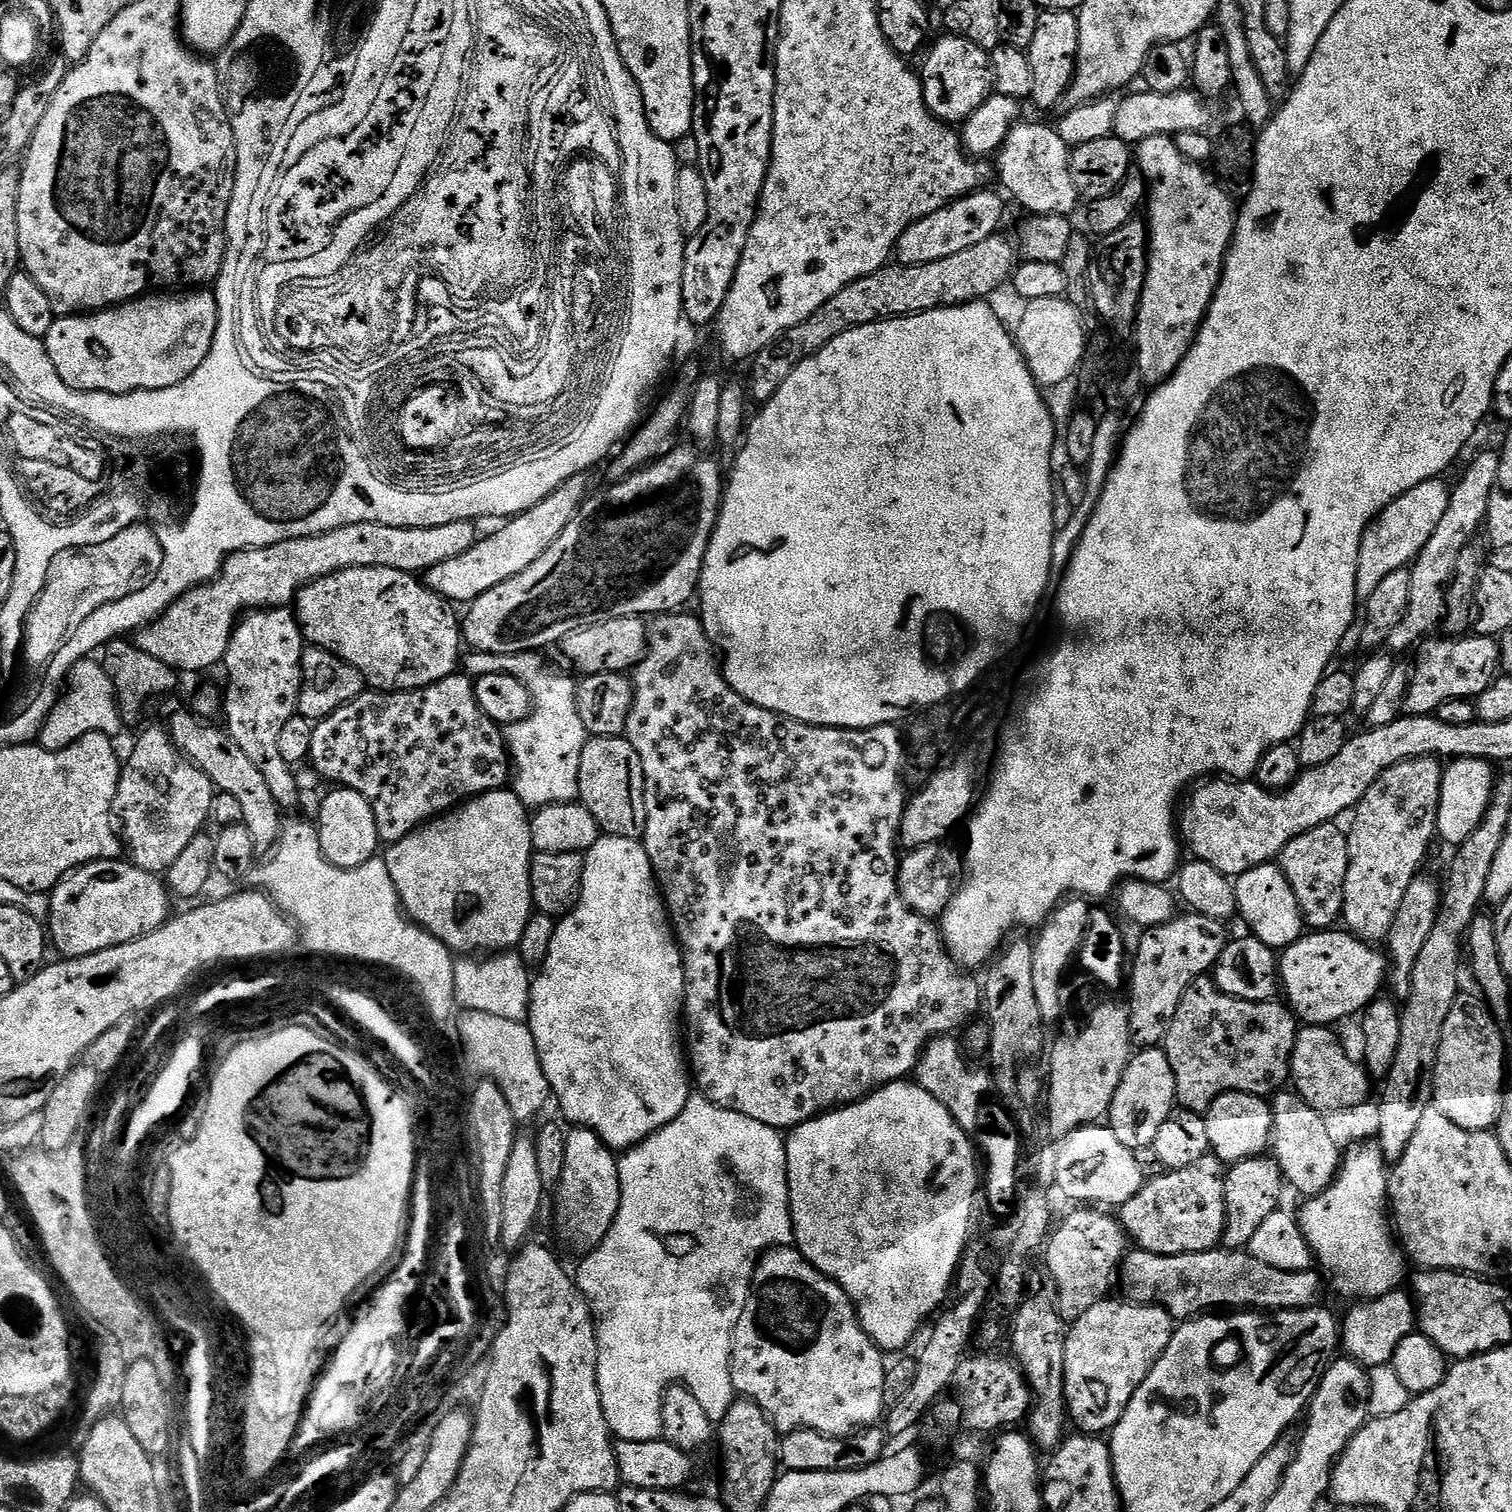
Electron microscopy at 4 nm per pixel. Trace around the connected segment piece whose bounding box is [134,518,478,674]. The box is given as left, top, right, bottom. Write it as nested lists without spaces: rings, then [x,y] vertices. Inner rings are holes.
[[[471,519],[450,526],[399,528],[374,522],[358,522],[320,536],[283,540],[265,548],[247,548],[228,557],[219,576],[188,589],[147,628],[135,633],[134,642],[146,654],[166,662],[177,673],[204,672],[219,665],[228,653],[232,631],[249,610],[286,608],[310,582],[351,568],[389,568],[427,574],[434,566],[466,554],[478,539]]]

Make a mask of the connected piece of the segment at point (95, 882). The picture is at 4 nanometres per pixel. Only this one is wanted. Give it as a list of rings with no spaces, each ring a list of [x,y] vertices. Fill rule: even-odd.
[[[127,859],[95,860],[69,872],[50,893],[46,921],[50,944],[64,958],[94,954],[110,946],[134,942],[164,927],[173,911],[173,897],[155,872],[136,867]]]

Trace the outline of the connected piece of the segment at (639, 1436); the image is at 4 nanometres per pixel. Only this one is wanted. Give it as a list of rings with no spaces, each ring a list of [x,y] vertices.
[[[689,1095],[688,1105],[682,1110],[682,1114],[678,1114],[678,1118],[674,1118],[674,1122],[670,1122],[662,1130],[658,1130],[652,1136],[647,1136],[641,1144],[636,1144],[633,1148],[627,1149],[619,1157],[620,1166],[620,1205],[618,1206],[618,1214],[614,1218],[614,1222],[610,1226],[610,1230],[606,1234],[606,1238],[602,1238],[602,1242],[593,1248],[591,1252],[583,1257],[584,1260],[580,1264],[580,1269],[575,1269],[574,1279],[579,1284],[580,1289],[584,1292],[584,1297],[592,1305],[593,1313],[598,1317],[596,1320],[596,1377],[598,1378],[598,1394],[602,1398],[602,1410],[606,1414],[606,1422],[608,1423],[608,1431],[612,1433],[616,1440],[629,1440],[630,1442],[650,1442],[651,1440],[661,1439],[664,1423],[662,1422],[662,1398],[664,1392],[671,1384],[684,1384],[694,1394],[694,1398],[698,1398],[698,1403],[702,1405],[702,1410],[706,1410],[706,1414],[710,1414],[713,1422],[719,1422],[726,1418],[726,1414],[730,1410],[730,1406],[738,1399],[738,1393],[734,1385],[732,1385],[732,1335],[738,1326],[738,1318],[742,1318],[742,1310],[746,1310],[746,1302],[752,1297],[754,1291],[754,1281],[756,1278],[756,1265],[760,1263],[761,1256],[770,1248],[777,1246],[788,1246],[795,1241],[796,1235],[792,1229],[792,1211],[790,1210],[790,1186],[788,1185],[788,1167],[786,1166],[786,1140],[777,1129],[766,1126],[762,1122],[754,1122],[754,1118],[746,1118],[746,1114],[738,1114],[734,1110],[726,1110],[717,1104],[711,1104],[702,1095]]]

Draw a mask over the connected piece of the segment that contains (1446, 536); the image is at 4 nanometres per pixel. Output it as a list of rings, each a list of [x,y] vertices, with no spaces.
[[[1495,451],[1480,452],[1468,464],[1468,469],[1460,476],[1460,481],[1450,488],[1450,506],[1446,506],[1446,514],[1438,521],[1434,534],[1430,534],[1430,542],[1410,565],[1410,586],[1412,587],[1412,601],[1408,603],[1406,614],[1398,626],[1390,633],[1386,645],[1387,651],[1411,653],[1425,638],[1431,637],[1435,628],[1441,627],[1446,610],[1448,597],[1448,583],[1456,572],[1456,563],[1462,550],[1473,543],[1472,535],[1481,531],[1490,490],[1494,486],[1494,478],[1498,474],[1499,455]]]

